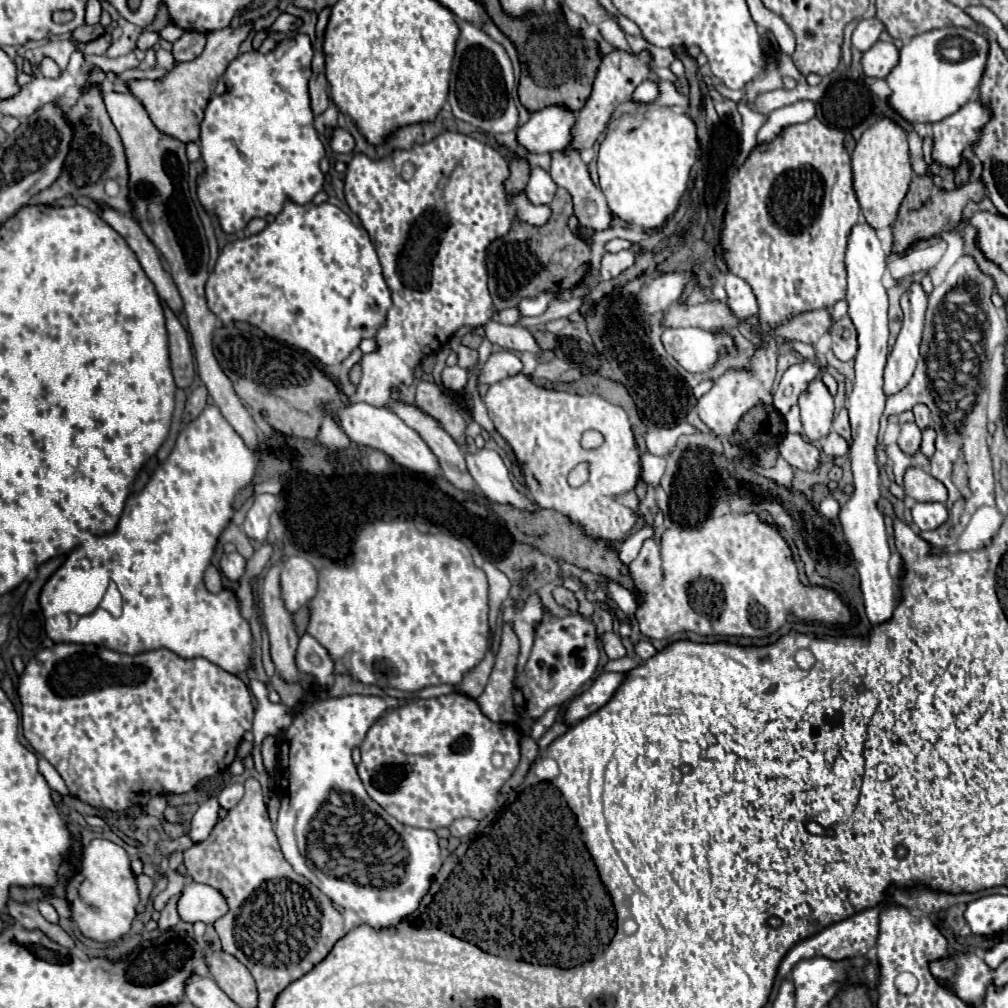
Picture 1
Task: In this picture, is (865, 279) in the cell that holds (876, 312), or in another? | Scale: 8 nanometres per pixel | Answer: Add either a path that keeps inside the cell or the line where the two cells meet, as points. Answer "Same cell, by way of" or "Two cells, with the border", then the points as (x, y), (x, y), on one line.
Same cell, by way of (871, 296)

